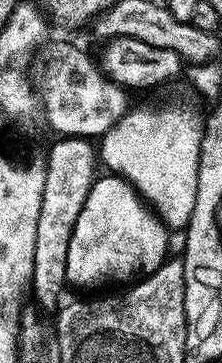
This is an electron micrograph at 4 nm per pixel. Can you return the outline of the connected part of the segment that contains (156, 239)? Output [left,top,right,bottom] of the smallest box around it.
[67,176,169,287]

